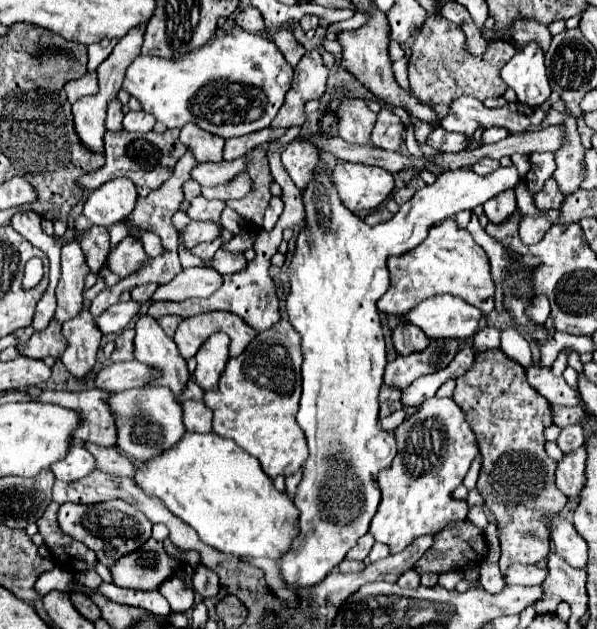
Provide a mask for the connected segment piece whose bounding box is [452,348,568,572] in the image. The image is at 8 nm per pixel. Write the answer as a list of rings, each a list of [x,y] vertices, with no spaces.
[[[500,348],[486,350],[476,356],[474,366],[456,378],[454,402],[466,412],[466,420],[470,428],[476,432],[480,454],[482,454],[482,470],[478,478],[478,492],[488,500],[488,510],[494,514],[498,522],[498,538],[500,538],[500,570],[504,572],[510,564],[538,564],[548,558],[550,552],[550,530],[546,530],[546,522],[554,514],[562,514],[568,498],[556,488],[554,470],[556,462],[546,454],[544,444],[544,428],[552,426],[552,408],[548,400],[528,384],[526,370],[512,358],[508,358]]]

